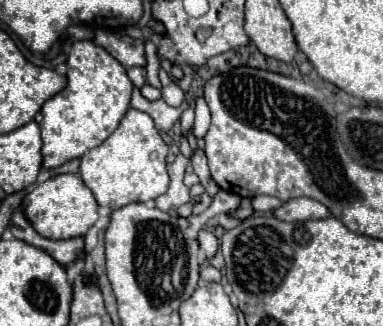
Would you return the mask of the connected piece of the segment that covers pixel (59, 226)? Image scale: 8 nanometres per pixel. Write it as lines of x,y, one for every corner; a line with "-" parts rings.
56,175
50,177
48,181
34,185
24,201
24,215
32,223
32,227
48,239
72,239
72,237
82,237
98,219
98,203
92,195
92,191
84,185
84,181
78,175

